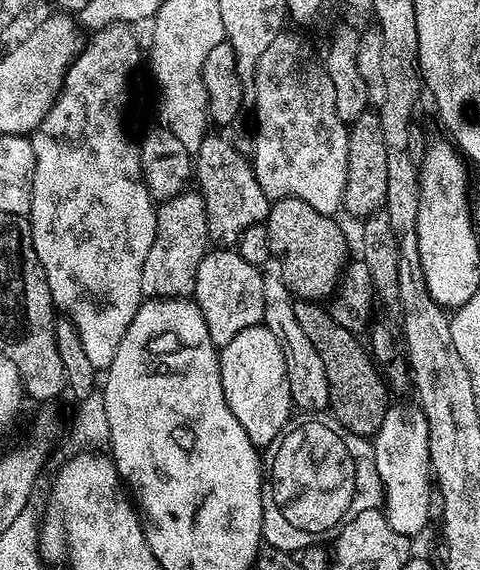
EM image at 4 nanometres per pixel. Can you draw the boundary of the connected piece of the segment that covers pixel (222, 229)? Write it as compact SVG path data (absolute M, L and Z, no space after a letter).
M213 135L206 136L196 152L194 179L206 205L208 238L213 244L235 246L247 228L268 218L271 202L258 183L253 164L244 156L231 140Z

